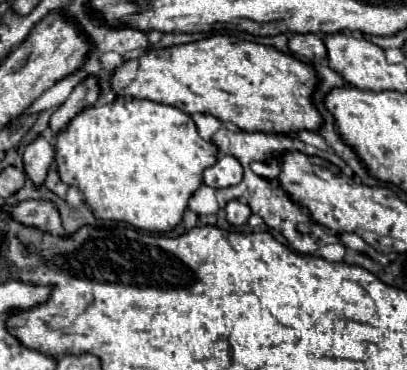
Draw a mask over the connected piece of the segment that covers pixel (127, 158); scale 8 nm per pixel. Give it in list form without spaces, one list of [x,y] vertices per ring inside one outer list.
[[[127,97],[109,105],[87,107],[55,137],[59,177],[63,183],[77,187],[85,195],[95,217],[125,221],[137,229],[153,233],[165,233],[181,221],[189,197],[203,183],[203,169],[215,165],[215,161],[213,145],[199,137],[197,127],[187,113],[147,99]]]

